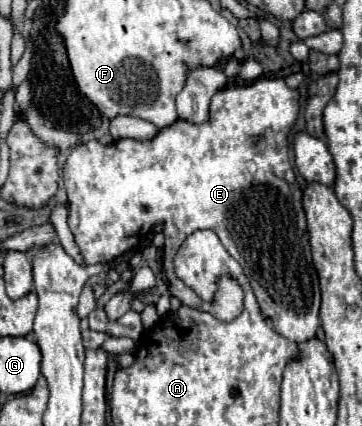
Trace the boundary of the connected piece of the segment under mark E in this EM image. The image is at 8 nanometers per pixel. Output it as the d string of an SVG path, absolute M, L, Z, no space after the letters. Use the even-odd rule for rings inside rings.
M257 78L253 80L251 84L229 84L221 90L215 92L215 96L211 98L211 106L209 106L209 120L203 122L203 124L193 124L193 122L187 122L183 118L177 118L171 126L167 128L161 128L157 132L155 138L151 140L133 140L133 138L121 138L121 140L115 140L113 144L101 144L99 140L89 140L85 144L79 144L75 148L71 148L65 164L63 164L63 184L65 184L65 190L67 190L67 198L69 198L69 228L71 232L75 234L75 242L77 246L81 248L81 254L85 256L85 262L87 264L99 264L99 262L113 262L117 256L121 256L123 252L127 252L129 248L133 248L133 236L145 236L151 226L155 224L163 224L163 230L165 230L165 254L163 254L163 270L165 270L165 276L169 280L169 290L175 298L181 300L183 306L189 306L189 308L199 308L201 310L201 304L203 300L189 288L185 286L173 272L173 256L177 252L177 248L183 244L185 236L189 236L191 232L195 230L213 230L223 248L241 264L241 268L245 270L245 276L249 278L251 282L251 290L259 302L259 308L261 308L261 314L273 322L275 330L289 338L291 342L305 342L309 340L309 336L317 336L317 328L319 328L319 280L317 280L317 270L313 266L313 260L311 260L311 246L309 246L309 232L307 232L307 222L305 222L305 212L303 212L303 204L301 204L301 188L297 184L297 178L295 178L295 172L293 172L293 166L289 162L289 132L295 124L299 116L299 90L293 90L285 84L283 78Z

